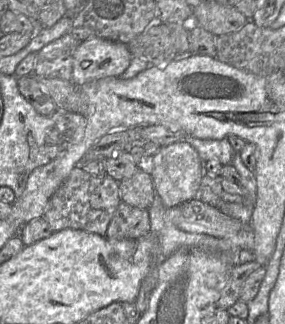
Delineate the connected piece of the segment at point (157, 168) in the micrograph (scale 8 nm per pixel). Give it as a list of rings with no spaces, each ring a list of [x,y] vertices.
[[[178,141],[162,146],[151,158],[150,173],[155,193],[166,208],[171,208],[189,201],[199,194],[203,177],[203,163],[197,151],[186,141]]]

